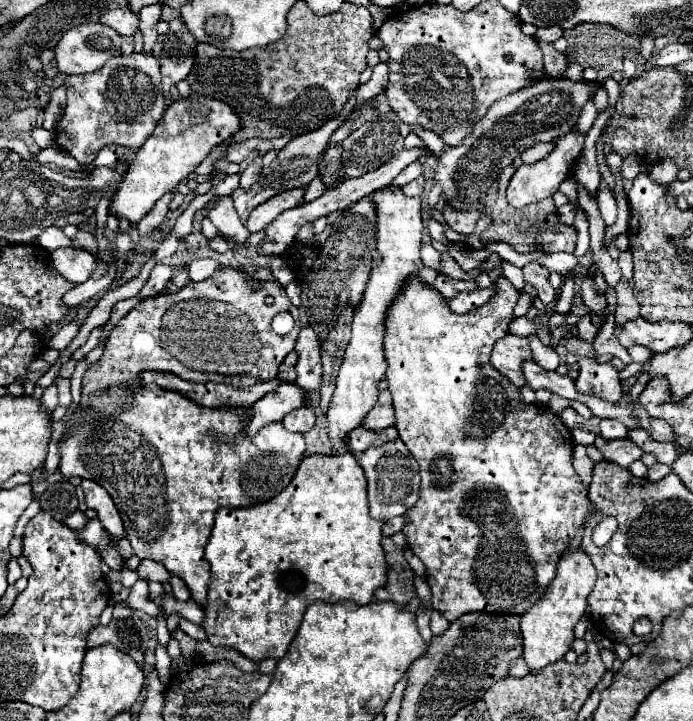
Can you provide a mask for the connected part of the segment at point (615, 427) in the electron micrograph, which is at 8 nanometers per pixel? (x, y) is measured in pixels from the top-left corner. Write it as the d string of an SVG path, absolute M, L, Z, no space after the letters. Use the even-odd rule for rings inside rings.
M602 420L600 422L600 436L608 438L608 440L616 440L616 438L626 438L628 428L618 422L618 420Z

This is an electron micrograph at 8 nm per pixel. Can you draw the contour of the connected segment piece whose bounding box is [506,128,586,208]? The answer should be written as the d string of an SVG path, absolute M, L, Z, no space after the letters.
M572 128L568 134L556 138L556 146L554 146L552 154L548 154L548 158L542 158L540 162L534 162L534 164L522 164L514 172L514 176L512 176L510 184L508 184L508 192L506 192L508 202L512 206L516 206L516 208L524 208L530 202L536 202L540 198L552 196L558 190L558 186L570 176L576 158L582 154L584 140L586 140L586 134L578 132L578 128Z

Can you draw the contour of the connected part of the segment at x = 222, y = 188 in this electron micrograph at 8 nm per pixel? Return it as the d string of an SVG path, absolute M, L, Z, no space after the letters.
M228 174L218 182L214 190L210 190L210 196L230 196L238 188L238 180L240 180L240 174Z

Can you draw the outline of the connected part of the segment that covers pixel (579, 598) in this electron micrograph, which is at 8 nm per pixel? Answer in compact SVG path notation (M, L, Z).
M566 550L558 562L558 574L550 582L544 596L520 616L524 652L522 658L526 660L530 672L540 672L548 664L554 664L564 658L574 642L574 628L586 610L586 596L590 594L596 580L596 568L592 566L590 558L582 550Z

